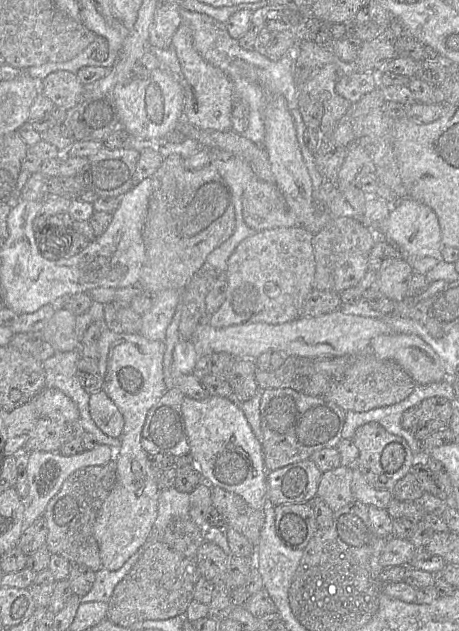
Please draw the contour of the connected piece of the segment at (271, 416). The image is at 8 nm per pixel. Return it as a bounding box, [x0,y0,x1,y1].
[260,388,346,472]

